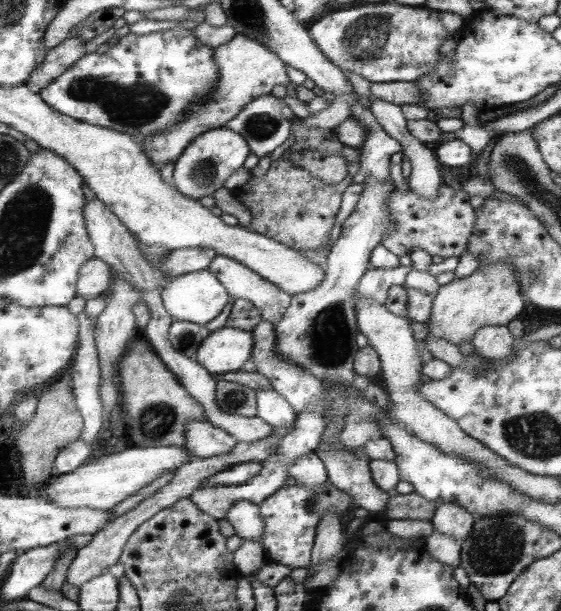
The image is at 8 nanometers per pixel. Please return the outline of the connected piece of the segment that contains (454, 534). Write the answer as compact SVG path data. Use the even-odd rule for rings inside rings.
M443 503L438 505L429 521L437 532L462 542L470 535L476 519L477 516L467 512L462 505Z

